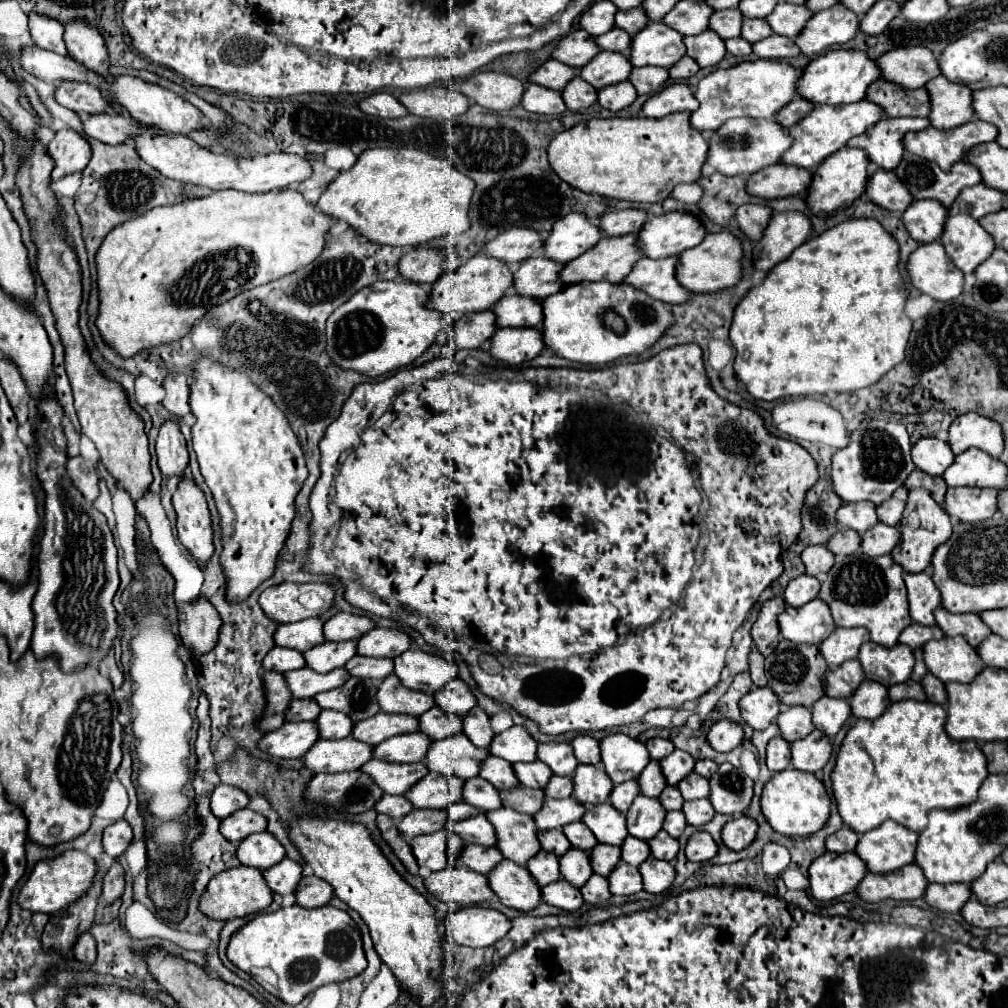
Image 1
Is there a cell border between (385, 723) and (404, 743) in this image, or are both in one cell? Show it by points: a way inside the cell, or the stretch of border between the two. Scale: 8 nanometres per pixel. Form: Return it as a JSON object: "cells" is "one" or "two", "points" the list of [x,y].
{"cells":"two","points":[[374,747],[377,746],[377,744],[383,742],[383,740],[391,738],[391,736],[418,732],[419,730]]}

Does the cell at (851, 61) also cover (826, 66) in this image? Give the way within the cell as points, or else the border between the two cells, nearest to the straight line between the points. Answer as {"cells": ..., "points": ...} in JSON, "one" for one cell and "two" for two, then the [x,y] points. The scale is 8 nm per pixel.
{"cells":"one","points":[[839,59]]}

